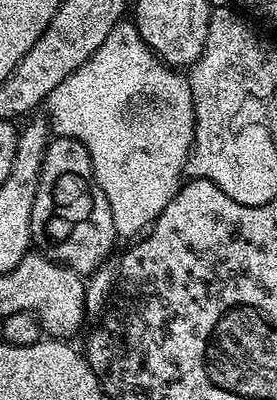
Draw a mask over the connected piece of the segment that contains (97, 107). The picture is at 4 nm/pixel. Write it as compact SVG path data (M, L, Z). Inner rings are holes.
M119 22L110 30L110 34L106 34L106 40L102 42L102 46L98 46L98 50L94 50L94 54L86 63L78 66L78 70L74 70L74 74L70 74L70 78L66 78L62 82L58 82L58 86L54 86L54 90L48 95L46 101L46 109L48 108L49 116L47 116L47 119L50 121L51 131L56 136L72 136L78 142L82 142L82 146L86 146L86 150L90 154L92 174L96 178L96 185L100 187L106 202L110 206L112 217L114 218L114 226L121 237L132 235L132 237L135 237L156 223L156 219L162 214L162 210L170 203L172 197L176 195L181 187L182 179L180 180L180 175L182 177L185 175L185 164L188 161L189 152L192 150L195 138L195 112L188 112L188 103L193 100L192 96L184 96L184 104L180 104L180 100L172 100L172 88L176 88L174 72L171 76L164 76L164 66L158 62L152 64L152 60L154 61L154 53L146 46L146 42L140 36L135 23L128 22L126 24L126 22ZM152 94L158 94L153 101L148 98Z

